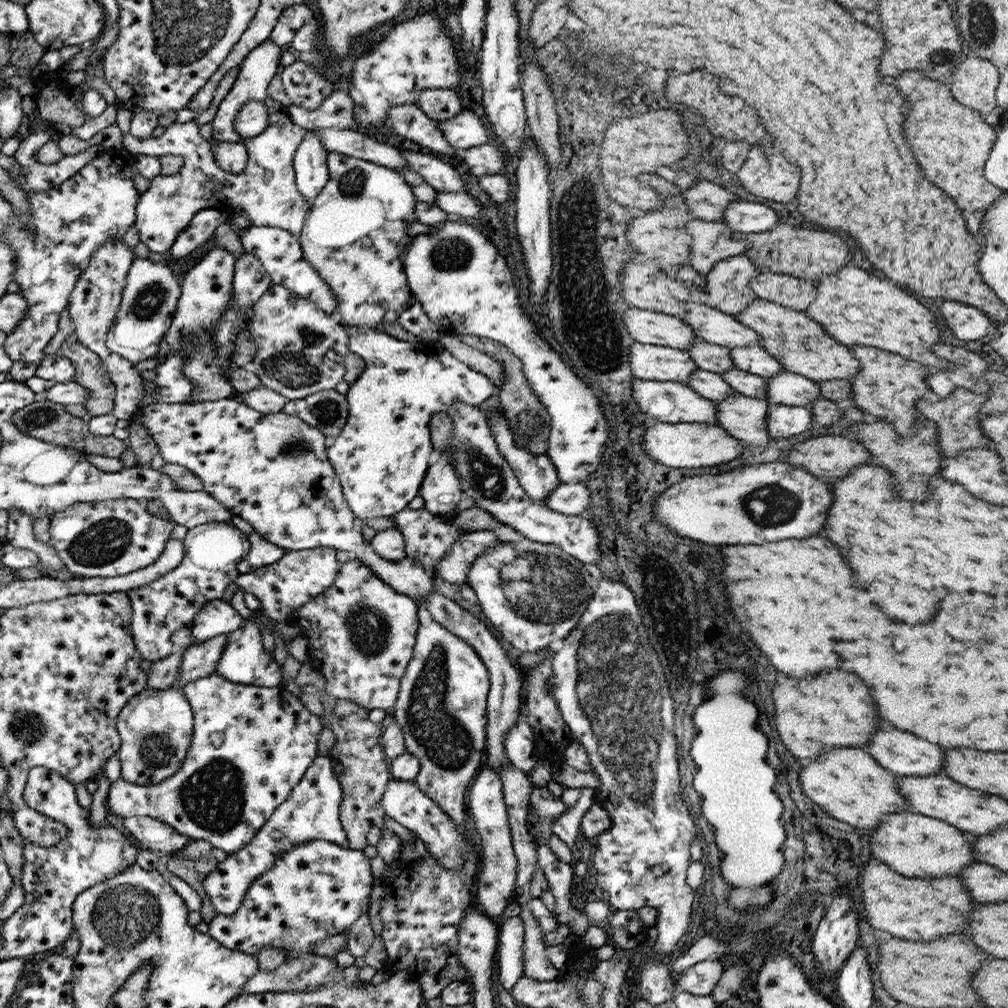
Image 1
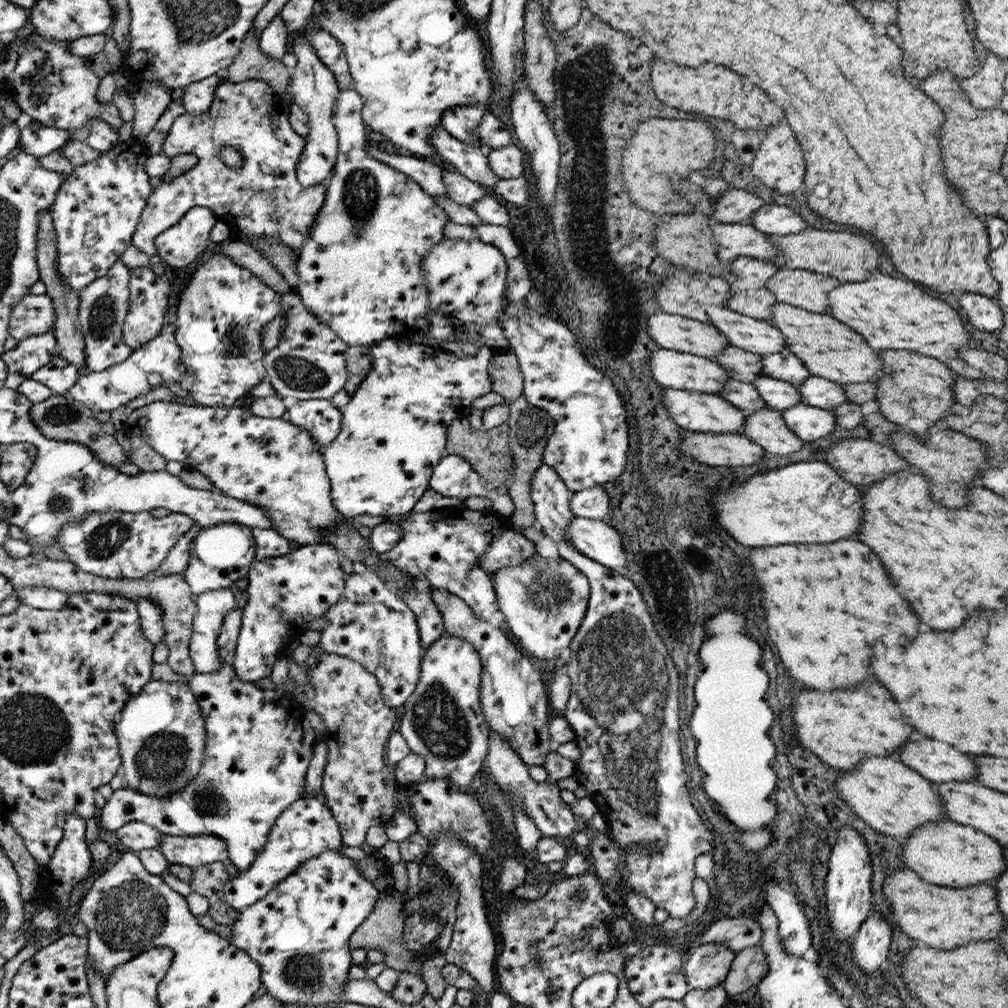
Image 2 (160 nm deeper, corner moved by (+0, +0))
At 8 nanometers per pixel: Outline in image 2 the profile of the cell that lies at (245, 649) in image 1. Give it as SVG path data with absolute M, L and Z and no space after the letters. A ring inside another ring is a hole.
M329 543L298 546L288 554L254 561L248 580L233 669L239 679L255 682L270 678L278 654L300 640L308 624L338 602L346 587L340 556Z

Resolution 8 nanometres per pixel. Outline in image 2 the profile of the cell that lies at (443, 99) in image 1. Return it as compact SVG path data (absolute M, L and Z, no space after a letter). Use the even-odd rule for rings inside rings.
M455 106L443 113L443 129L447 130L454 138L479 147L483 151L492 148L481 146L477 137L478 127L484 116L484 106Z

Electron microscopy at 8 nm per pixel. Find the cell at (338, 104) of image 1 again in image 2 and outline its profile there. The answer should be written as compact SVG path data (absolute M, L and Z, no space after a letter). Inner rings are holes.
M351 88L342 90L336 100L336 107L334 109L332 123L336 128L336 133L338 133L337 161L332 175L326 183L326 201L324 202L323 209L320 210L319 217L316 218L315 225L312 226L311 237L308 238L308 243L302 246L297 256L296 269L298 269L297 274L300 280L298 280L296 293L300 295L304 304L314 311L323 322L328 323L328 325L336 330L336 333L339 334L340 338L349 348L359 345L371 346L371 344L384 341L384 339L396 338L413 331L417 318L425 318L428 317L428 314L431 314L429 303L431 301L431 289L427 286L426 280L424 280L422 262L425 260L425 256L430 253L430 250L434 249L438 243L446 238L444 236L444 227L446 227L449 217L447 212L436 204L435 198L432 198L432 195L429 195L415 179L405 175L403 171L396 170L395 167L388 166L385 162L380 162L379 159L367 151L371 140L366 135L367 127L361 116L363 110L361 94L358 94L358 92Z

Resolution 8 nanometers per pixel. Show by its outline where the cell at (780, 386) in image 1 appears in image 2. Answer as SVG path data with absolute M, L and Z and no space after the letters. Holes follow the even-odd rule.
M810 375L806 382L798 385L802 403L826 410L835 410L839 404L847 402L846 393L840 383Z

